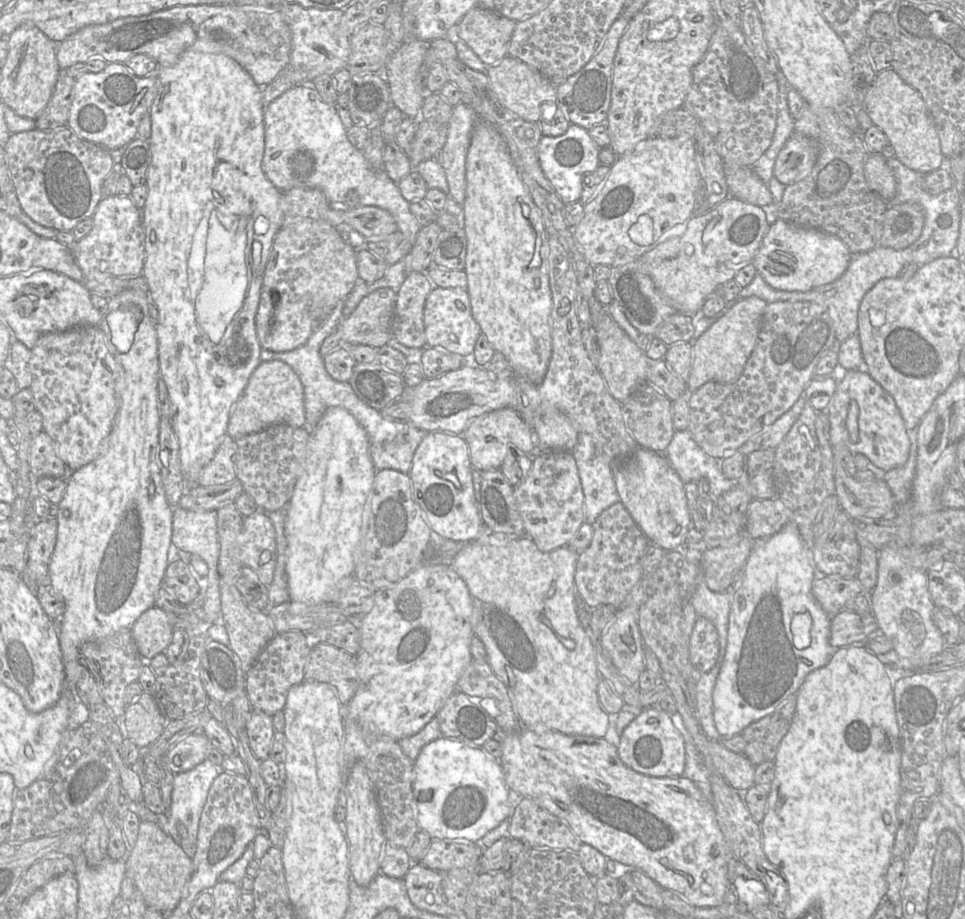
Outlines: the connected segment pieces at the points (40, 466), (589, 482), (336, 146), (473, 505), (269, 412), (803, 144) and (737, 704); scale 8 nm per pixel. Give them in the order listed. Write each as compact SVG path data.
M45 431L33 437L29 451L29 463L31 472L37 479L63 478L65 475L66 464L57 456L53 441Z
M579 433L577 443L571 450L575 458L584 493L584 522L593 524L608 507L620 501L613 467L598 459L591 435Z
M299 84L293 86L291 89L284 92L278 98L273 100L270 104L268 104L264 109L264 154L262 158L262 170L267 177L267 179L281 192L288 191L294 187L302 187L302 188L310 188L310 189L318 189L323 192L325 198L330 204L343 204L346 194L348 191L353 190L357 193L359 197L359 205L360 206L375 206L386 210L389 212L395 219L397 228L399 232L401 232L411 243L415 243L416 237L421 229L421 225L417 222L415 217L410 211L409 202L407 202L403 196L401 195L397 184L391 181L388 177L387 173L384 171L375 172L365 160L362 151L357 150L354 146L348 141L347 138L347 130L344 128L340 117L338 115L337 106L330 105L323 102L319 96L319 93L314 88L312 84Z
M427 432L413 455L409 477L412 483L412 498L421 508L432 531L443 538L458 542L473 541L483 533L485 525L474 497L469 447L462 434Z
M279 360L261 361L234 405L227 434L237 440L274 424L288 424L296 428L307 427L304 389L299 377L288 364Z
M794 131L776 158L775 178L784 186L804 179L811 172L817 155L817 142Z
M789 522L779 532L768 538L754 541L754 547L744 566L744 579L736 589L731 589L732 604L729 615L726 651L713 690L713 717L721 738L741 734L750 724L765 716L771 716L789 696L797 694L811 672L827 665L833 656L834 647L829 642L831 618L833 615L827 614L812 594L812 585L819 572L816 570L813 562L810 543L803 540L798 526L793 522Z

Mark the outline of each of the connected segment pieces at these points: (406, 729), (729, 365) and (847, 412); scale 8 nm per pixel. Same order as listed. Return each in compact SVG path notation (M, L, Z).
M450 562L438 564L421 564L412 570L395 587L382 588L374 593L374 603L370 611L358 620L360 632L360 650L356 656L356 666L359 675L358 689L345 707L346 718L350 718L379 735L388 736L396 741L415 735L433 719L445 705L447 700L457 691L457 682L464 669L471 662L471 640L474 637L472 628L473 601L464 580L452 569Z
M757 296L735 301L718 320L693 344L693 363L687 381L693 392L709 381L723 384L736 382L749 359L758 338L760 323L768 303Z
M865 369L848 370L845 373L837 383L826 413L830 423L829 440L833 458L840 457L843 461L846 453L862 453L874 466L883 471L900 467L907 462L911 440L901 413L893 397Z

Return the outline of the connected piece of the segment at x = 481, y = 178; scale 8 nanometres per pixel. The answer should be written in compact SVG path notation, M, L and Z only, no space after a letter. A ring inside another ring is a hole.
M479 119L474 126L471 135L471 142L466 156L466 194L462 205L464 215L464 230L467 239L467 254L465 273L467 276L467 292L470 298L472 315L481 328L495 351L504 354L510 363L515 375L522 375L532 383L539 384L544 379L552 354L552 336L550 315L552 310L552 294L548 275L549 244L548 234L544 228L541 213L532 201L530 194L522 182L518 171L510 156L507 144L499 131L486 121Z

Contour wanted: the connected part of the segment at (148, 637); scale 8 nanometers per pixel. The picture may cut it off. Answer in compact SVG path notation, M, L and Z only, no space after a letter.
M150 607L134 623L131 632L141 657L149 662L169 646L178 614Z

